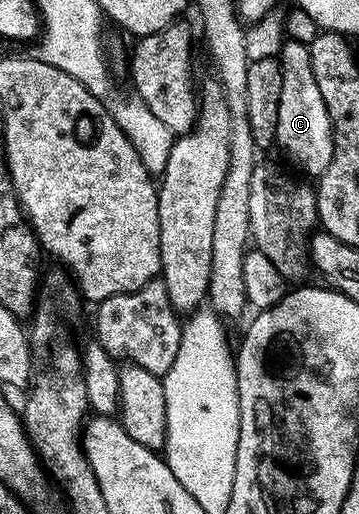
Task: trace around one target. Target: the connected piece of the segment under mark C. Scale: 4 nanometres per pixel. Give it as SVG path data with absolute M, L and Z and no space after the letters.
M285 40L282 44L278 60L281 63L281 79L283 86L280 87L279 118L276 125L277 139L275 144L281 148L304 172L319 177L327 170L334 154L334 136L331 135L331 120L328 117L327 104L320 94L317 86L316 75L312 70L312 59L309 46L303 42Z

